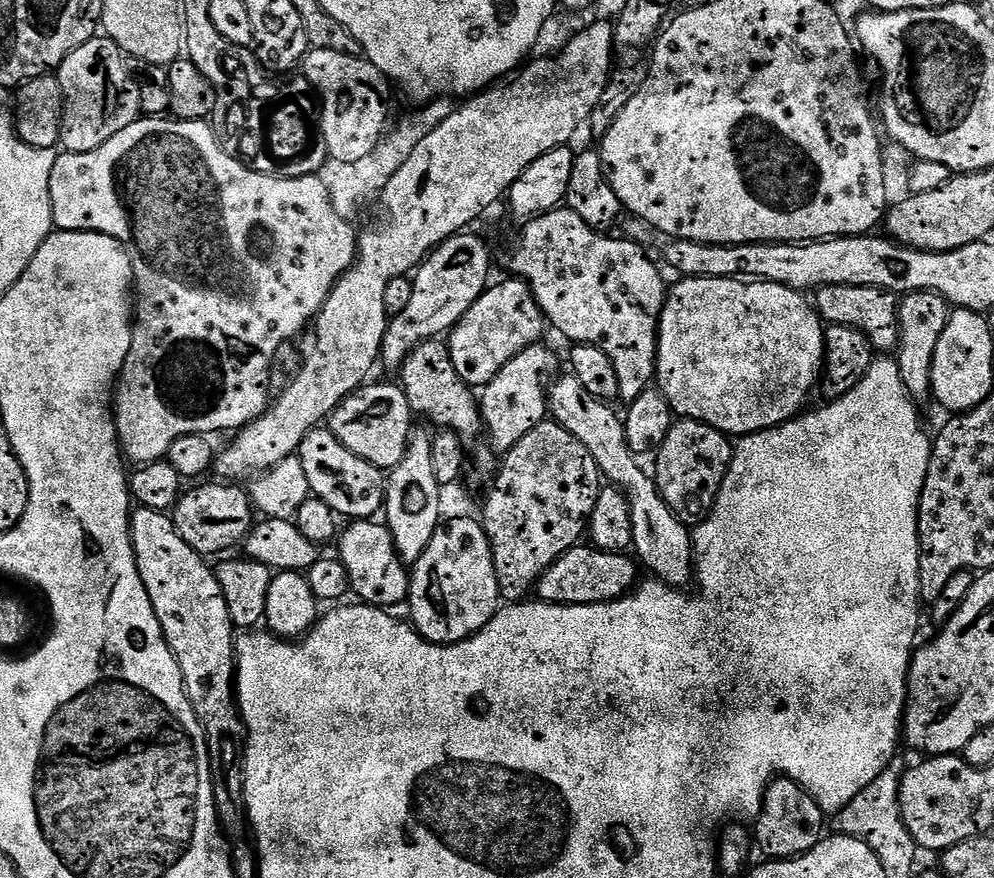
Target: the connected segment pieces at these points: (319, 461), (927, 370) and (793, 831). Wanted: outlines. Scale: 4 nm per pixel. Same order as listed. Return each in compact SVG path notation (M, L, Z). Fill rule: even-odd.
M321 426L306 434L298 455L306 470L311 495L326 502L337 517L348 516L349 521L370 520L383 509L386 495L385 473L348 450L333 434L331 427Z
M909 292L899 301L900 306L900 343L895 362L900 367L902 382L913 401L929 399L932 396L932 363L938 338L946 330L950 315L948 301L936 292Z
M777 778L764 792L764 805L755 821L757 824L756 828L754 827L754 840L759 851L761 848L765 852L765 857L787 860L809 852L822 839L822 833L825 831L824 820L825 812L805 788L798 786L793 780Z

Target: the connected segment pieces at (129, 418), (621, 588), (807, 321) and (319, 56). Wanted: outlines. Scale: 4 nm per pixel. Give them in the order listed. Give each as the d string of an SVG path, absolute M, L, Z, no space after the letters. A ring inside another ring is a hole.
M171 115L162 116L144 116L136 120L130 126L126 126L126 130L118 130L118 134L114 134L114 138L110 138L110 142L106 142L98 150L90 150L89 152L69 152L61 151L54 162L54 170L50 170L50 202L52 203L52 222L53 225L61 232L101 232L103 236L114 236L117 240L123 242L129 249L132 257L132 274L134 277L134 323L132 326L132 341L130 342L130 354L124 363L124 369L120 371L120 379L118 387L114 392L114 415L116 418L116 433L120 436L120 447L129 461L133 460L133 465L143 466L152 464L156 460L163 460L168 455L170 446L174 446L174 442L178 442L178 438L182 438L186 434L213 434L212 432L228 432L244 428L248 424L252 424L268 411L270 407L270 395L268 396L268 387L272 384L272 363L276 360L276 355L280 352L280 347L287 340L295 341L315 321L316 316L322 310L322 306L326 302L326 298L332 293L332 287L340 281L341 276L352 267L352 263L356 261L356 250L358 247L357 229L346 218L334 210L331 204L330 194L327 193L325 186L319 181L317 175L299 176L298 178L290 178L289 176L271 176L265 172L259 172L248 167L244 161L233 156L227 148L220 142L216 129L208 120L182 120L173 118ZM256 228L261 228L264 232L272 235L272 249L269 250L268 256L259 256L252 249L252 235L255 234Z
M577 546L571 548L562 558L558 558L542 574L534 589L535 595L545 604L603 604L605 600L618 600L627 596L638 583L636 577L638 564L631 555L622 552L602 552L591 546Z
M686 276L677 279L677 284L667 289L664 298L664 309L660 315L660 333L656 335L656 374L655 383L660 393L670 402L673 413L677 417L697 420L703 424L714 426L729 438L749 436L767 428L779 428L788 420L795 420L809 407L808 399L812 396L812 387L817 387L822 376L824 362L824 330L825 321L810 303L809 297L781 284L769 280L744 278L698 278Z
M312 48L305 56L303 72L324 109L329 157L341 162L361 161L385 139L389 131L388 99L393 92L390 81L367 58L317 48Z

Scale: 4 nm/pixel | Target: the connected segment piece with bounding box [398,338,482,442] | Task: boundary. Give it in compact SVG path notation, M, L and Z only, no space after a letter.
M433 338L418 345L406 358L398 376L413 413L429 416L437 429L456 432L464 442L470 442L479 432L481 435L482 417L477 393L469 388L458 370L454 370L450 350L443 339Z

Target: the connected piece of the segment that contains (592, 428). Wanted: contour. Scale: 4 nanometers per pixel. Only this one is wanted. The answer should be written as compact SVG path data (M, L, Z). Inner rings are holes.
M562 376L551 385L548 393L551 419L574 434L574 438L578 438L578 442L590 450L594 462L600 468L601 477L624 493L630 506L631 551L635 559L643 567L645 564L652 571L649 573L663 584L669 584L671 588L687 589L687 584L691 585L694 580L694 545L689 525L678 519L670 506L666 506L662 494L656 489L655 479L649 473L647 476L643 466L636 461L639 460L637 453L630 450L623 419L618 412L616 416L613 405L589 394L586 386L582 386L576 376Z

